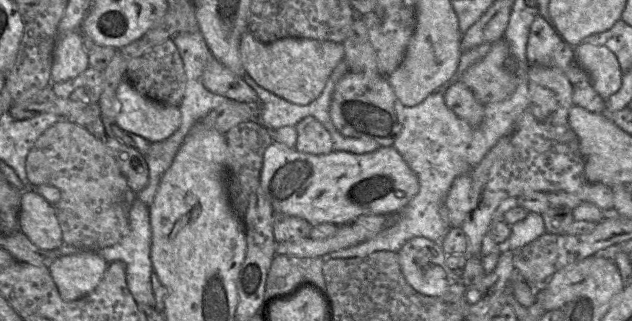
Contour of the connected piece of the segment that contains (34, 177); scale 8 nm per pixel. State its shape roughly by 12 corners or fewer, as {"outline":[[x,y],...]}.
{"outline":[[62,119],[26,159],[52,185],[64,244],[100,251],[129,228],[108,148]]}

